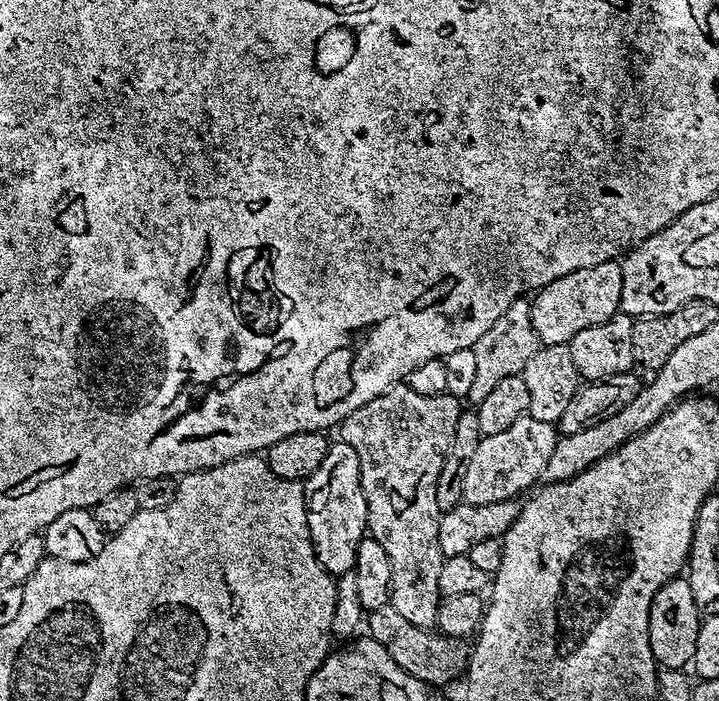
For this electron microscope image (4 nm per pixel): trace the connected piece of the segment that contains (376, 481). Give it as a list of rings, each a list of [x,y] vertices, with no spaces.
[[[401,382],[392,385],[378,398],[366,402],[366,406],[358,406],[358,410],[338,425],[339,439],[354,446],[354,454],[358,454],[362,494],[366,494],[368,511],[367,535],[376,540],[390,558],[390,606],[398,610],[406,622],[414,622],[414,626],[429,630],[436,627],[438,606],[442,599],[438,578],[446,559],[438,542],[441,510],[434,498],[434,490],[442,462],[450,450],[450,438],[454,438],[454,426],[458,426],[462,411],[460,404],[462,400],[459,396],[417,394],[408,388],[407,383]]]

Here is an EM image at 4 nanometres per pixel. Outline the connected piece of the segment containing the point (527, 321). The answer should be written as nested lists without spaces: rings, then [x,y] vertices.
[[[527,299],[515,300],[510,306],[506,306],[502,318],[498,318],[498,322],[494,322],[494,326],[490,326],[490,330],[486,330],[486,334],[482,334],[482,338],[478,338],[478,342],[472,345],[475,373],[474,382],[471,383],[466,397],[469,405],[480,404],[482,398],[486,398],[486,394],[490,394],[490,390],[494,390],[498,382],[502,382],[502,378],[521,375],[526,362],[530,362],[530,358],[534,358],[534,354],[541,348],[540,340],[532,326],[531,309],[532,305]]]

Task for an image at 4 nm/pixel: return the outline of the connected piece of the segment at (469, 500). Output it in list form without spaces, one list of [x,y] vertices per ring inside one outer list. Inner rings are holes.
[[[527,414],[498,434],[481,436],[478,450],[470,457],[470,466],[466,466],[466,478],[462,481],[463,503],[486,506],[515,500],[521,495],[519,492],[527,493],[537,483],[535,480],[543,477],[557,439],[558,432],[553,425],[538,422],[538,418]]]

